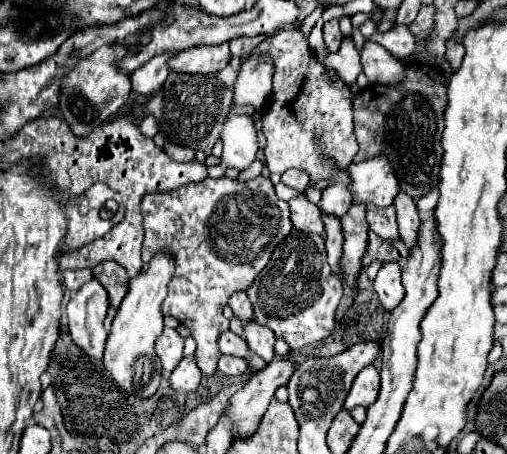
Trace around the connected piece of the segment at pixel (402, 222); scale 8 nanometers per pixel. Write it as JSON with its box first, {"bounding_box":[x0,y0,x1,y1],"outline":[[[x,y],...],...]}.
{"bounding_box":[393,192,421,248],"outline":[[[403,192],[397,194],[395,202],[393,202],[395,210],[397,210],[397,222],[399,222],[399,232],[401,232],[401,240],[407,244],[407,248],[415,248],[417,238],[419,238],[419,228],[421,228],[421,220],[415,208],[415,200]]]}

